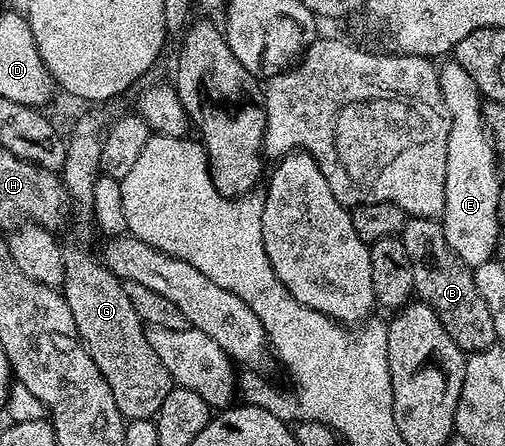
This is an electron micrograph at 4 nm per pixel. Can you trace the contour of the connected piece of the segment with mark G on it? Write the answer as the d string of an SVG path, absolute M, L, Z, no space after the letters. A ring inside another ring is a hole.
M66 243L61 253L65 301L71 306L79 338L85 343L95 366L99 366L99 374L103 374L107 386L111 386L111 394L115 394L115 406L119 406L122 416L129 422L156 417L174 382L155 350L151 350L151 342L145 337L146 325L135 306L131 306L123 281L81 244Z

